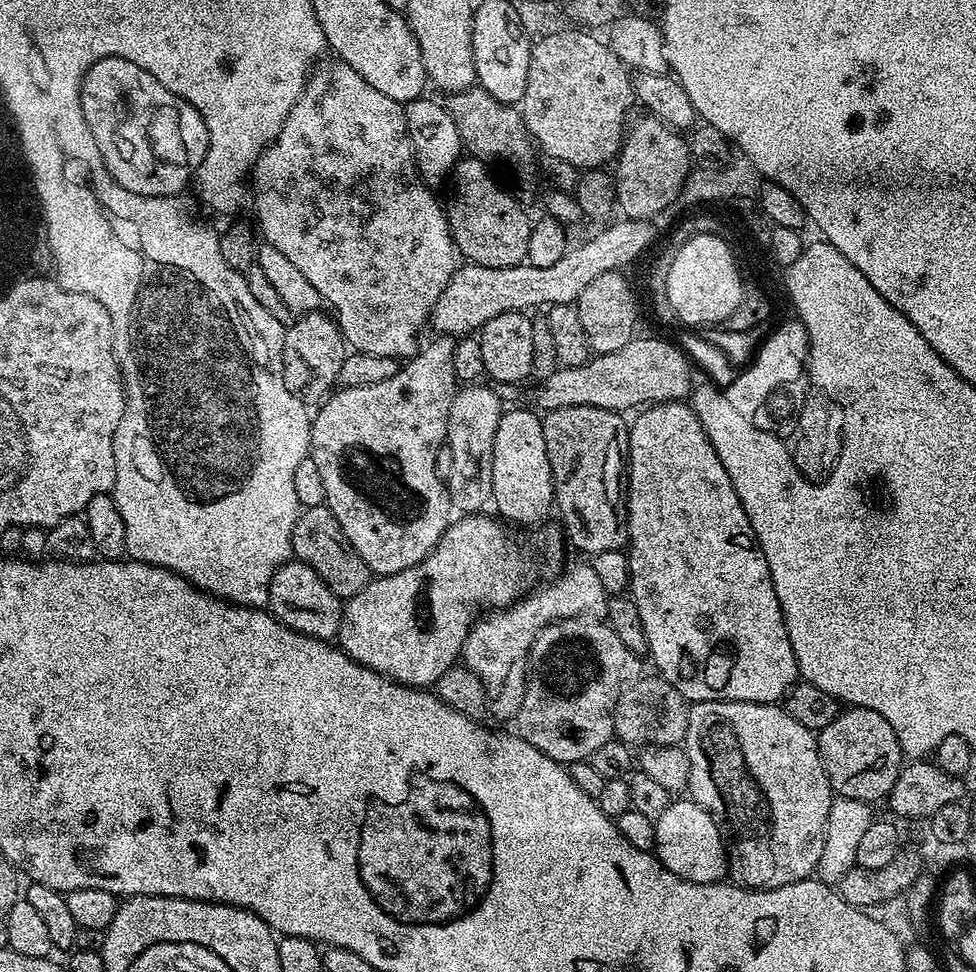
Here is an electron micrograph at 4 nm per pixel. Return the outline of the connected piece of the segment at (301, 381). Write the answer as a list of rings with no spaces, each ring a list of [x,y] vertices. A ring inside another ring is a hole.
[[[319,310],[297,315],[287,325],[282,346],[284,385],[308,406],[323,401],[337,387],[338,370],[342,370],[346,355],[344,335],[340,332],[339,324],[331,315],[323,314]]]

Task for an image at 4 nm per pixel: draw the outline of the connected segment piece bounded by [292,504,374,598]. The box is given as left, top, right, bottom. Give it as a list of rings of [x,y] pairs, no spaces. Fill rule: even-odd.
[[[324,504],[313,508],[305,508],[300,517],[296,519],[296,525],[292,531],[292,556],[302,561],[330,590],[341,598],[351,598],[364,589],[374,574],[362,562],[358,550],[346,538],[342,526],[338,526],[338,518]]]

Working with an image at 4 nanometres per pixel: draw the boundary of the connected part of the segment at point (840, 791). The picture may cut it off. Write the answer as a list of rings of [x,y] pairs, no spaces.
[[[845,707],[830,726],[818,733],[816,745],[833,793],[845,800],[883,801],[902,767],[902,741],[894,734],[894,726],[869,708]]]

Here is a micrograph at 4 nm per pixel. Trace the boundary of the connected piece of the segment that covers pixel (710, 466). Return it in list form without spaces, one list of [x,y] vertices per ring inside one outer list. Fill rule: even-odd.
[[[678,400],[656,402],[645,407],[636,421],[631,421],[626,441],[626,503],[628,505],[628,545],[626,555],[632,583],[630,598],[638,606],[638,614],[642,618],[642,626],[646,630],[648,652],[656,663],[661,677],[673,684],[689,702],[702,700],[733,700],[743,704],[776,704],[787,697],[793,684],[797,683],[798,673],[794,650],[790,646],[790,634],[786,630],[786,622],[782,614],[782,606],[778,602],[778,594],[774,594],[774,582],[770,578],[770,570],[766,566],[766,558],[760,553],[756,537],[752,535],[752,527],[742,510],[742,504],[726,468],[718,458],[698,414],[694,414],[691,403]]]

